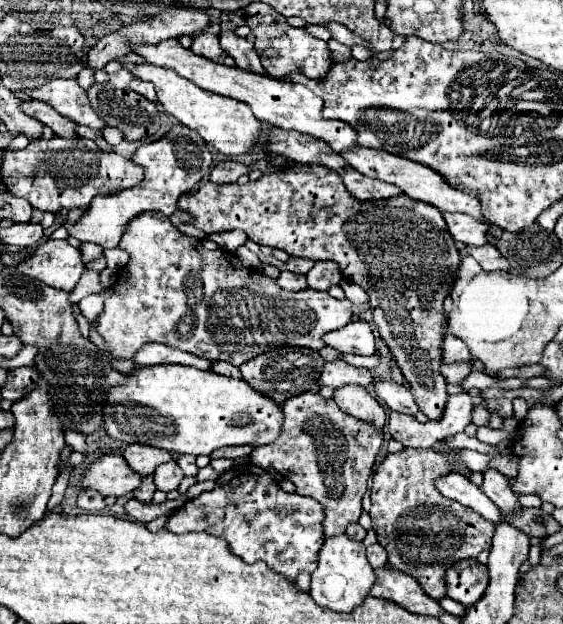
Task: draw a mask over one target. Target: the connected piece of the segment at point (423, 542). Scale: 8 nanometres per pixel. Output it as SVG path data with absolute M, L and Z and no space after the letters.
M403 449L399 453L389 453L385 461L377 467L373 475L373 487L371 487L371 519L373 529L377 533L377 541L387 551L387 569L401 571L405 575L411 575L417 579L421 589L433 597L435 601L441 601L445 593L445 571L461 561L461 559L475 559L481 551L489 551L491 539L495 533L495 525L477 515L475 511L463 507L461 503L453 499L445 499L437 489L435 481L453 473L451 469L451 455L449 451L435 451L435 449Z

